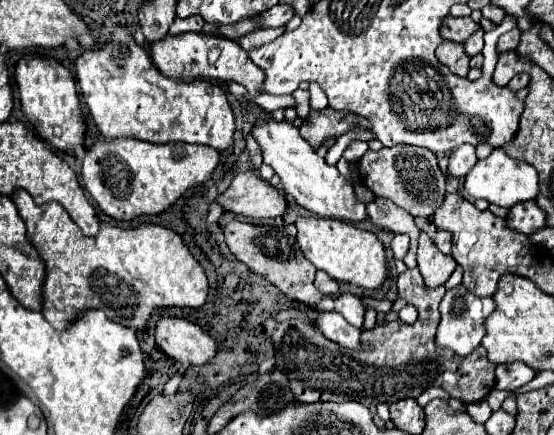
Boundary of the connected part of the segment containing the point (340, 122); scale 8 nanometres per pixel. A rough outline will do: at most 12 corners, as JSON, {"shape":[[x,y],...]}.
{"shape":[[330,106],[310,110],[300,126],[302,138],[316,150],[338,138],[362,118]]}

